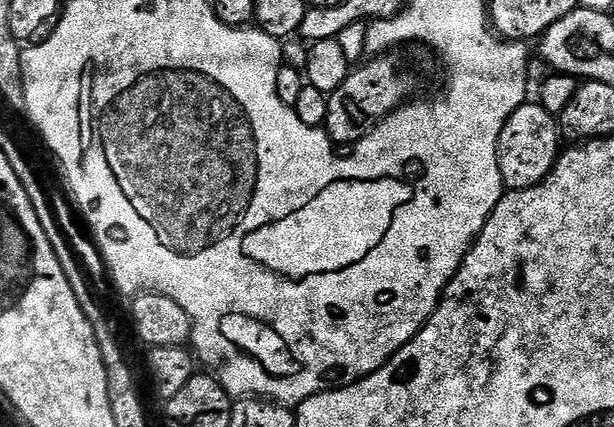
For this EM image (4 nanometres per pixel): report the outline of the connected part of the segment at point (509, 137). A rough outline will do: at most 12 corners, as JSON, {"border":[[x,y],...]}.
{"border":[[537,102],[499,135],[504,189],[542,184],[559,160],[558,119]]}

